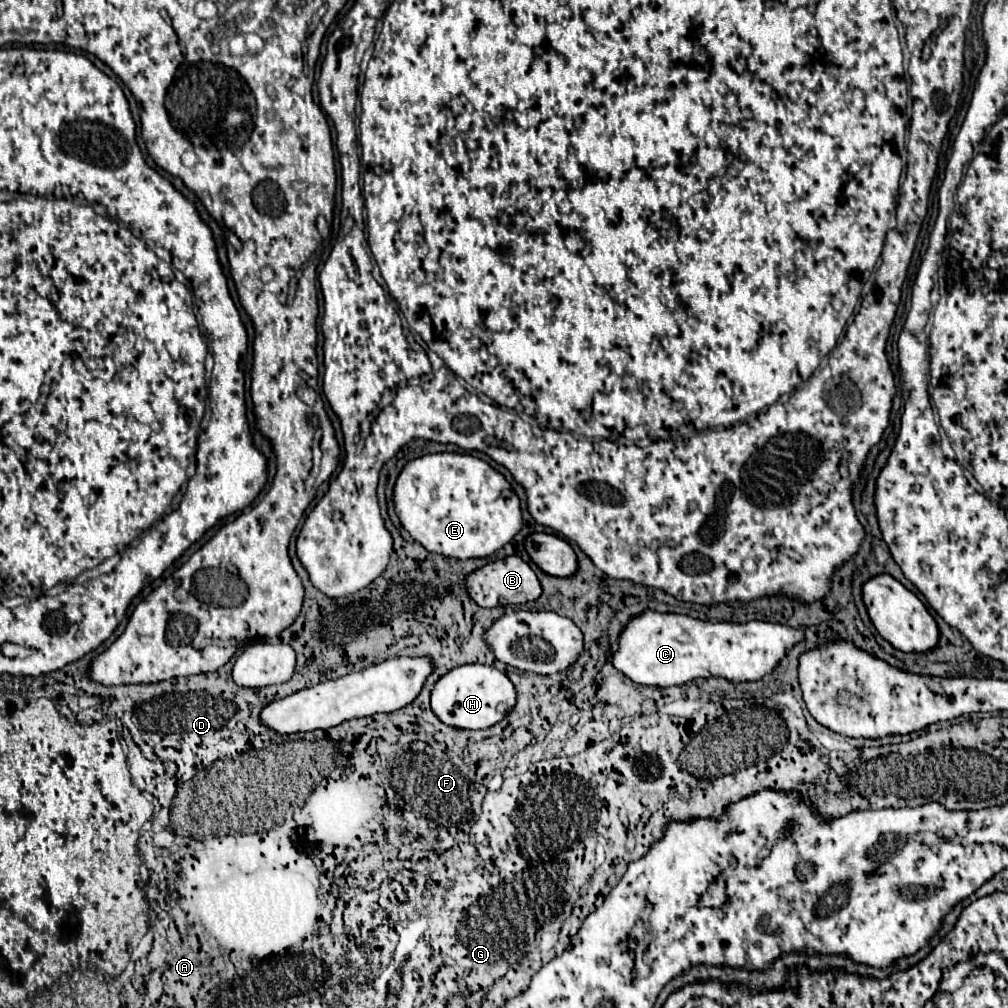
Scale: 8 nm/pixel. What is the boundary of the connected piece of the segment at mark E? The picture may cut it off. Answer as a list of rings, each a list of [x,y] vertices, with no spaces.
[[[435,453],[407,463],[395,483],[395,511],[427,551],[453,559],[489,557],[523,529],[521,503],[509,481],[489,463],[463,453]]]

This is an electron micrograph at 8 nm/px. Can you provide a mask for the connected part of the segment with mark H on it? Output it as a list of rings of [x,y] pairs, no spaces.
[[[465,665],[443,675],[431,691],[433,713],[457,729],[487,729],[499,723],[517,703],[517,691],[509,677],[489,665]]]

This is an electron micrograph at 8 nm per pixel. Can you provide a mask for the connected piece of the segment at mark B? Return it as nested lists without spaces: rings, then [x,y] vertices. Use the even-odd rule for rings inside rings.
[[[517,555],[501,559],[501,561],[493,561],[477,571],[473,571],[467,577],[467,589],[471,599],[481,605],[481,607],[509,607],[509,605],[523,605],[527,601],[535,601],[541,595],[541,583],[537,579],[537,575],[533,573],[533,569],[519,559]]]

